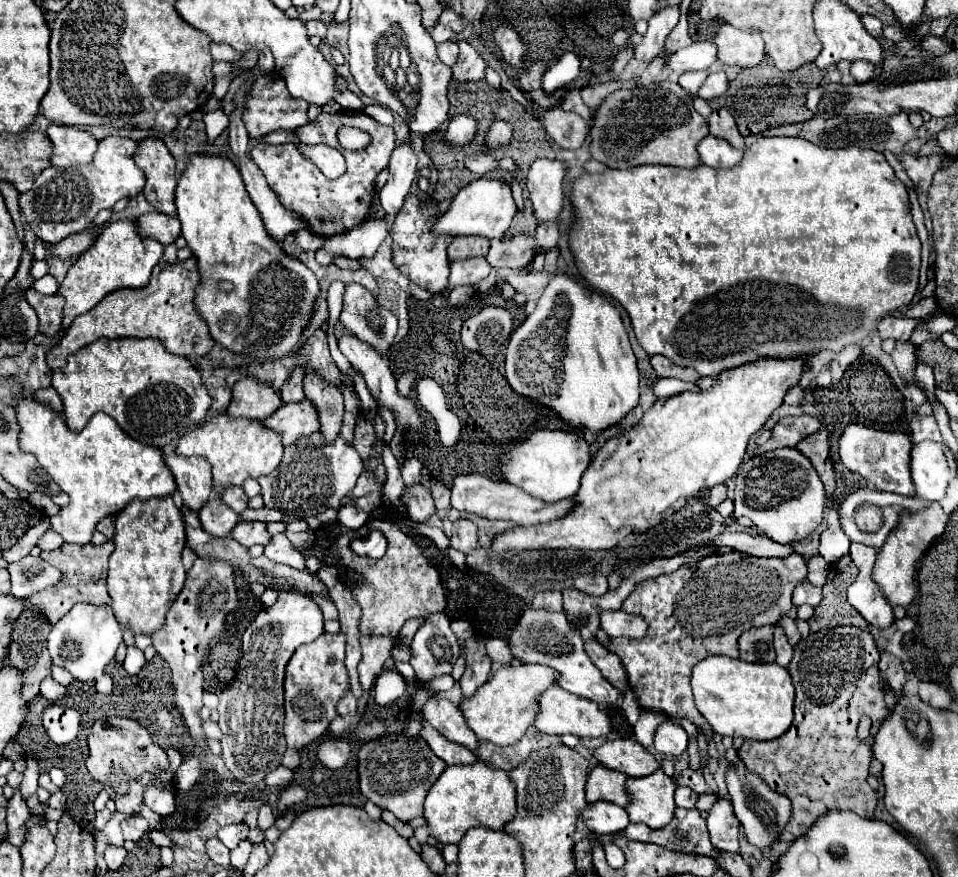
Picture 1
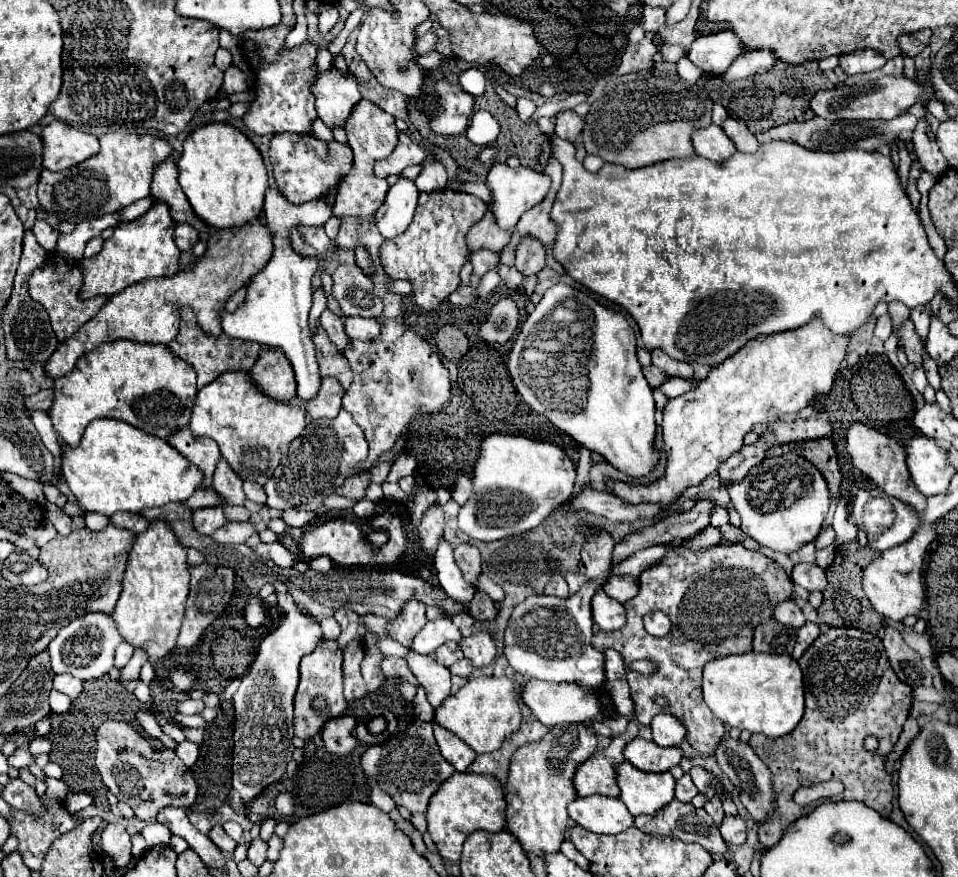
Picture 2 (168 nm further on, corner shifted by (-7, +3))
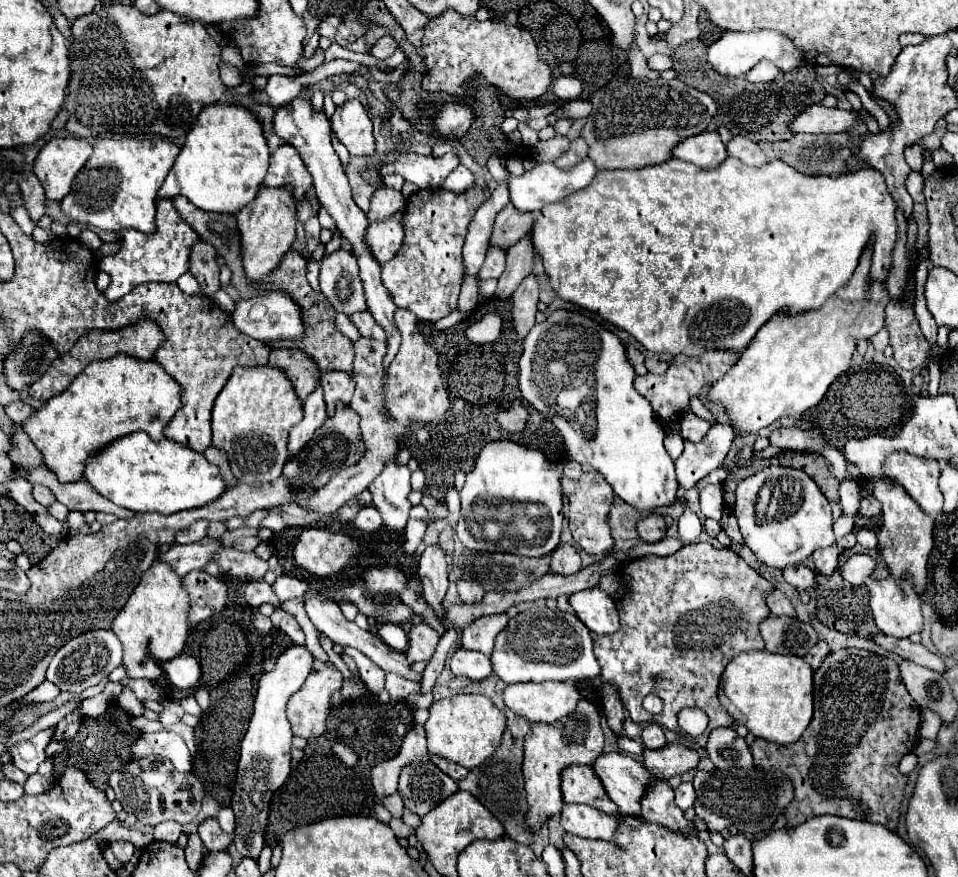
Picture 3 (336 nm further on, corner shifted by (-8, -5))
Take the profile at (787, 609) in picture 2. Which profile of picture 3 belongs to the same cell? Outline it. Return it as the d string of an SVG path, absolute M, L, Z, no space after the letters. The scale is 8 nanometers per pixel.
M773 588L773 590L767 594L765 600L767 600L767 606L769 606L771 614L775 614L775 616L795 616L795 610L793 610L791 602L787 600L787 596L785 596L781 590Z

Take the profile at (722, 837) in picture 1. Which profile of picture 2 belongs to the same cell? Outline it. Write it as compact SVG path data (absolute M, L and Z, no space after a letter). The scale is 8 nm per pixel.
M726 816L720 824L720 834L728 844L742 846L746 842L746 822L742 816Z

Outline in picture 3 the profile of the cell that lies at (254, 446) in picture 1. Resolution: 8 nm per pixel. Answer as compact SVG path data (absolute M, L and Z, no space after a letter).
M269 364L259 368L235 368L213 406L213 444L227 452L229 466L237 482L245 484L273 482L281 476L281 470L287 462L289 428L301 422L301 418L303 418L303 402L297 398L291 380L281 368Z

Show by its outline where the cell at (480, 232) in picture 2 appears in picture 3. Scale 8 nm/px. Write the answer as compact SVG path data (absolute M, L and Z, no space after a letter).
M507 204L495 220L491 244L497 244L501 248L509 248L517 244L533 226L533 214L531 212L519 212L513 204Z

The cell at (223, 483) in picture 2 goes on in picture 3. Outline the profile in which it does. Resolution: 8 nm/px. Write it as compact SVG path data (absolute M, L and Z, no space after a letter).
M209 446L205 452L205 458L209 460L209 462L213 462L213 464L217 464L219 468L221 468L221 476L223 476L223 480L229 484L229 486L233 486L237 480L233 478L233 474L229 472L229 464L227 464L227 456L225 456L225 452L221 450L221 448L215 448L215 446Z

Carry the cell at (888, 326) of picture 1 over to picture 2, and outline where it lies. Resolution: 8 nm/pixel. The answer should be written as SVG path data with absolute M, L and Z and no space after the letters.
M880 316L878 322L876 322L876 332L874 332L880 340L886 340L890 334L892 334L892 320L890 316Z

